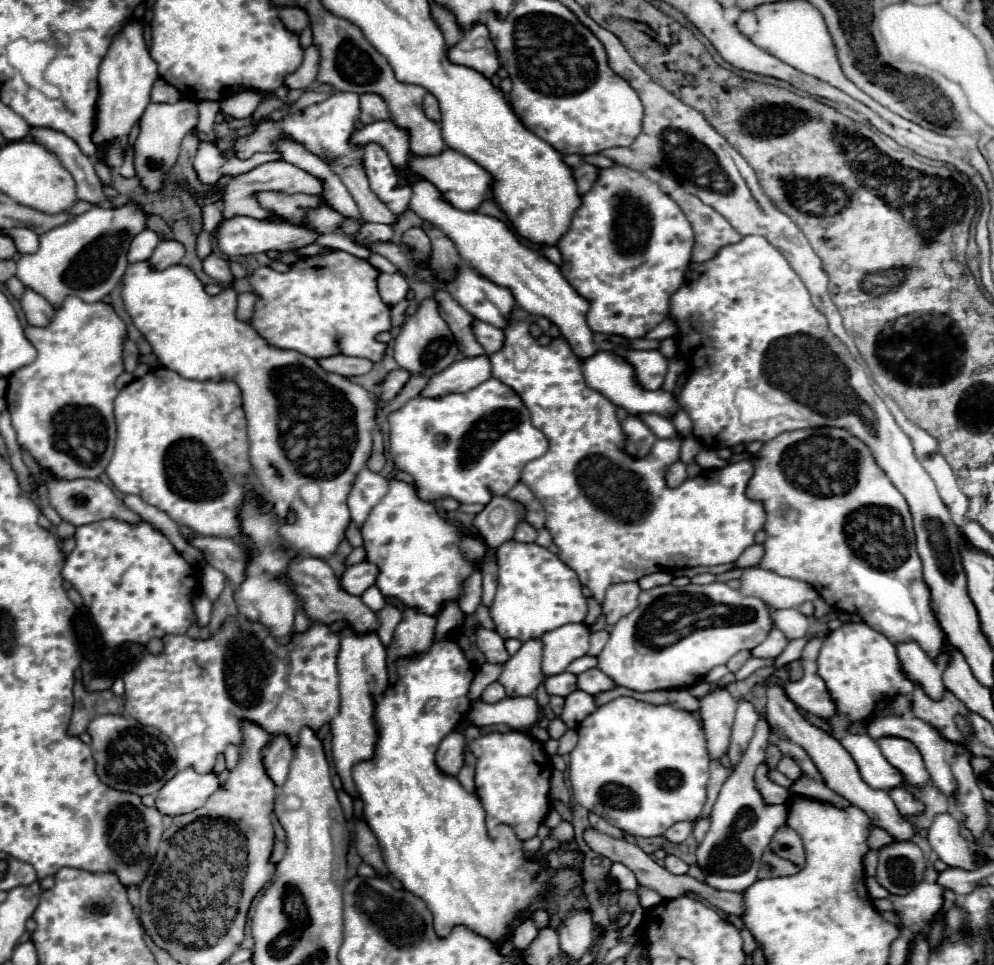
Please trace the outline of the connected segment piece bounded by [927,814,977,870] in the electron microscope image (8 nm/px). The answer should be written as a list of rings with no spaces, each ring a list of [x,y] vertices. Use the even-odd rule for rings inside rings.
[[[939,814],[933,820],[927,838],[931,848],[949,868],[977,868],[973,856],[969,856],[969,848],[965,848],[965,840],[961,840],[961,824],[953,814]]]

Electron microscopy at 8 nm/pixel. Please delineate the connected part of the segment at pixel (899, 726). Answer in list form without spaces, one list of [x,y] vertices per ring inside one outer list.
[[[905,714],[905,716],[877,716],[877,718],[873,718],[873,720],[869,722],[867,734],[869,734],[873,740],[881,740],[881,738],[885,738],[885,736],[897,736],[897,738],[905,738],[905,740],[913,742],[913,744],[917,746],[917,750],[921,752],[923,760],[927,762],[927,770],[929,770],[929,774],[931,774],[933,784],[935,784],[941,792],[949,794],[951,804],[955,802],[955,800],[953,800],[955,780],[953,780],[951,768],[949,768],[949,762],[947,762],[947,756],[945,756],[945,754],[947,754],[947,752],[945,752],[945,750],[947,750],[947,740],[945,740],[933,726],[925,724],[923,720],[915,718],[913,714]]]

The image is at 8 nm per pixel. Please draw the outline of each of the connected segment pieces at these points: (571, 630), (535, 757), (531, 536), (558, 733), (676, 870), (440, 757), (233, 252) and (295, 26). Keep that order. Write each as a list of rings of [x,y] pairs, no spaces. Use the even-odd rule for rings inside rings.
[[[565,624],[557,630],[545,632],[543,642],[543,674],[561,674],[573,660],[589,650],[591,630],[585,624]]]
[[[519,732],[485,734],[469,744],[469,750],[477,758],[475,770],[475,794],[481,800],[487,818],[495,824],[509,824],[515,828],[521,840],[529,840],[537,834],[539,824],[549,812],[549,778],[551,766],[543,762],[543,748],[537,740],[529,740]]]
[[[525,520],[517,526],[515,536],[513,536],[513,540],[517,542],[535,542],[535,538],[537,538],[537,530],[531,524],[527,524]]]
[[[561,718],[551,720],[551,722],[549,722],[549,726],[547,726],[549,736],[551,736],[551,738],[555,738],[555,740],[559,740],[559,738],[565,734],[565,730],[567,730],[567,726],[563,724],[563,720],[561,720]]]
[[[667,856],[665,858],[665,868],[669,872],[673,872],[673,874],[687,874],[689,866],[681,858],[677,858],[677,856]]]
[[[451,732],[445,736],[437,750],[437,768],[447,776],[455,776],[463,766],[463,752],[465,752],[465,736],[459,732]]]
[[[235,216],[227,218],[221,222],[219,228],[219,248],[227,256],[247,256],[247,254],[259,254],[259,252],[295,252],[299,248],[305,248],[313,244],[321,234],[319,232],[309,232],[309,228],[301,226],[291,226],[287,222],[273,224],[273,220],[253,220],[249,216]]]
[[[281,8],[279,10],[279,16],[281,16],[281,22],[285,24],[285,28],[293,34],[301,34],[307,24],[309,24],[309,18],[305,14],[305,10],[299,10],[299,8]]]

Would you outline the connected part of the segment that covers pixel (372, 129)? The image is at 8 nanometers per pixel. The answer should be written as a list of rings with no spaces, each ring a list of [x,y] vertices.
[[[373,122],[353,132],[353,144],[361,144],[361,148],[365,148],[365,144],[371,142],[381,144],[381,148],[385,148],[387,156],[393,164],[397,164],[397,168],[407,166],[407,156],[411,154],[409,140],[407,134],[399,130],[393,122]]]

